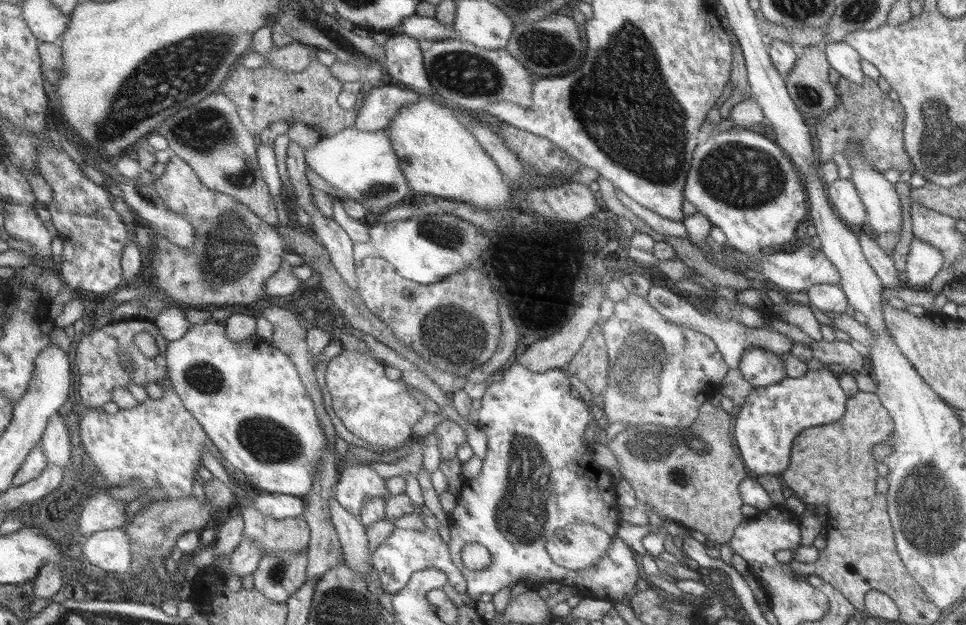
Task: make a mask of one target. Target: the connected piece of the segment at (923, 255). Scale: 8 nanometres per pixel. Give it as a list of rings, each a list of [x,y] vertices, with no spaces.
[[[914,237],[906,259],[904,284],[910,289],[925,290],[932,278],[943,268],[943,252],[929,242],[922,242]]]

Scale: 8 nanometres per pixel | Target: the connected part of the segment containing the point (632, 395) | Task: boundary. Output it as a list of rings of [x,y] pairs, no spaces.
[[[629,295],[626,299],[617,302],[614,306],[614,315],[607,321],[601,321],[600,326],[605,344],[607,345],[607,355],[609,356],[608,387],[610,388],[610,392],[604,394],[604,412],[611,423],[625,422],[633,426],[656,424],[670,428],[686,428],[687,426],[691,426],[699,416],[702,402],[704,402],[708,396],[714,397],[714,392],[716,392],[716,390],[721,390],[720,386],[714,388],[714,384],[722,382],[722,378],[726,379],[726,372],[732,370],[731,366],[728,366],[727,362],[722,360],[722,354],[716,350],[714,342],[712,342],[711,338],[708,337],[706,333],[702,334],[702,332],[696,331],[695,329],[672,325],[670,321],[664,319],[660,313],[654,310],[654,307],[650,305],[646,297]]]

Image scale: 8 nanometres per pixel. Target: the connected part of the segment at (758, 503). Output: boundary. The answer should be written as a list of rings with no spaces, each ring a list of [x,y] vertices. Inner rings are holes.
[[[829,369],[808,370],[800,378],[787,377],[777,384],[755,387],[743,406],[737,408],[735,442],[750,472],[750,476],[739,484],[744,504],[754,506],[759,512],[770,509],[774,500],[755,477],[765,474],[778,476],[789,467],[791,450],[800,432],[810,427],[835,423],[847,411],[846,400],[849,398],[838,386],[837,375]]]

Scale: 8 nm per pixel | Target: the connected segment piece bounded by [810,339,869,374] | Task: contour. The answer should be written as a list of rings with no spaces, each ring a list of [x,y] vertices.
[[[817,341],[810,346],[814,351],[814,357],[826,365],[839,364],[844,366],[844,373],[867,373],[868,360],[859,354],[848,342]]]

